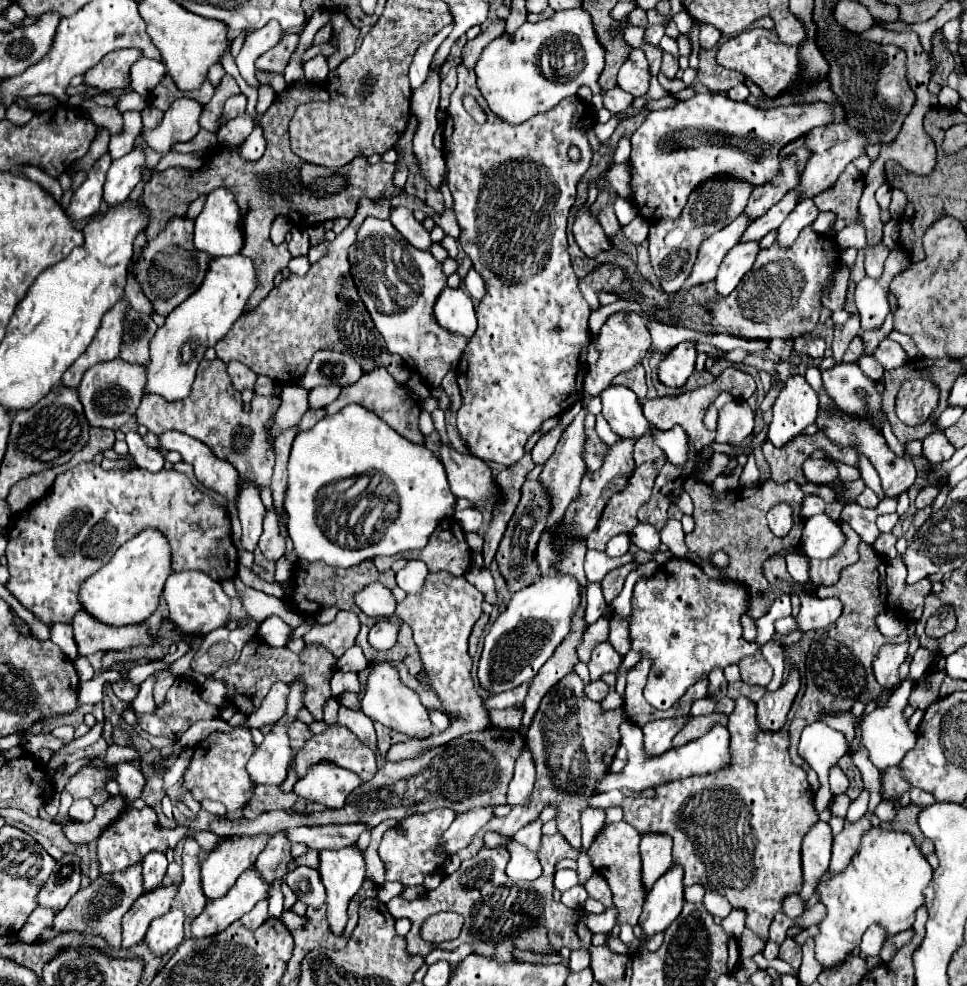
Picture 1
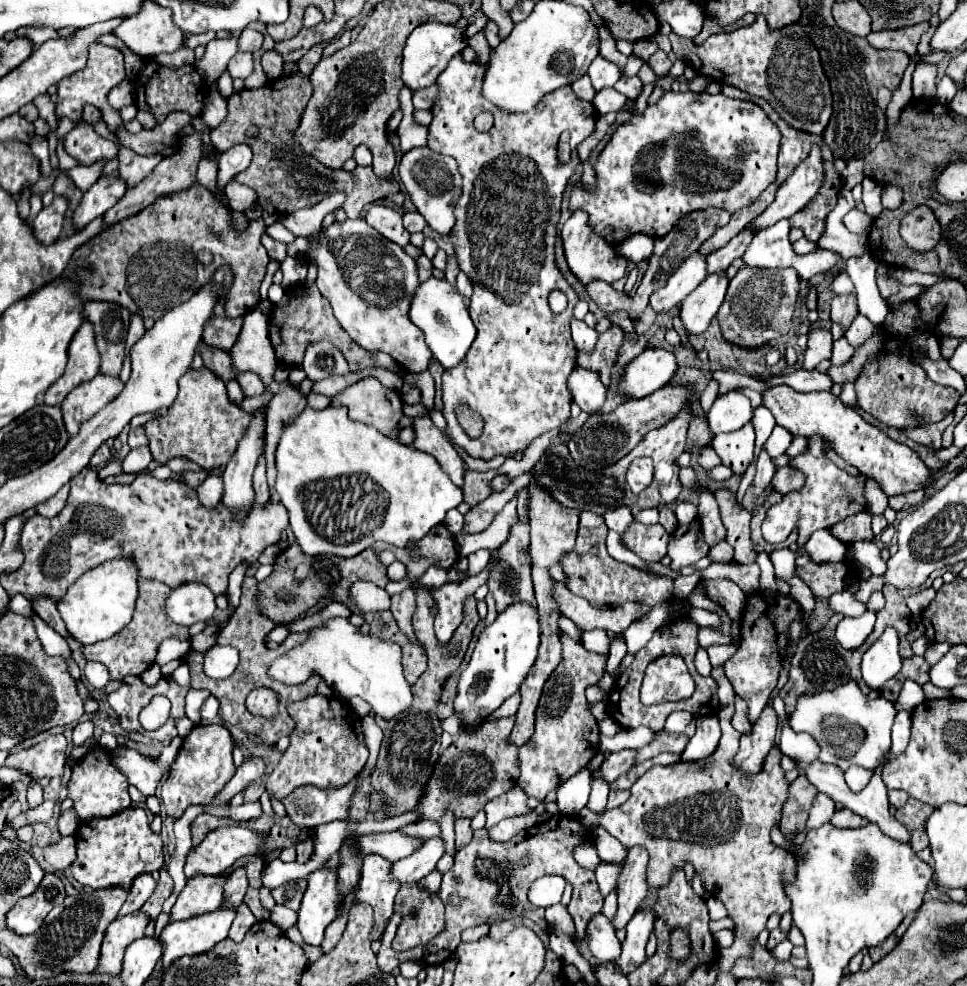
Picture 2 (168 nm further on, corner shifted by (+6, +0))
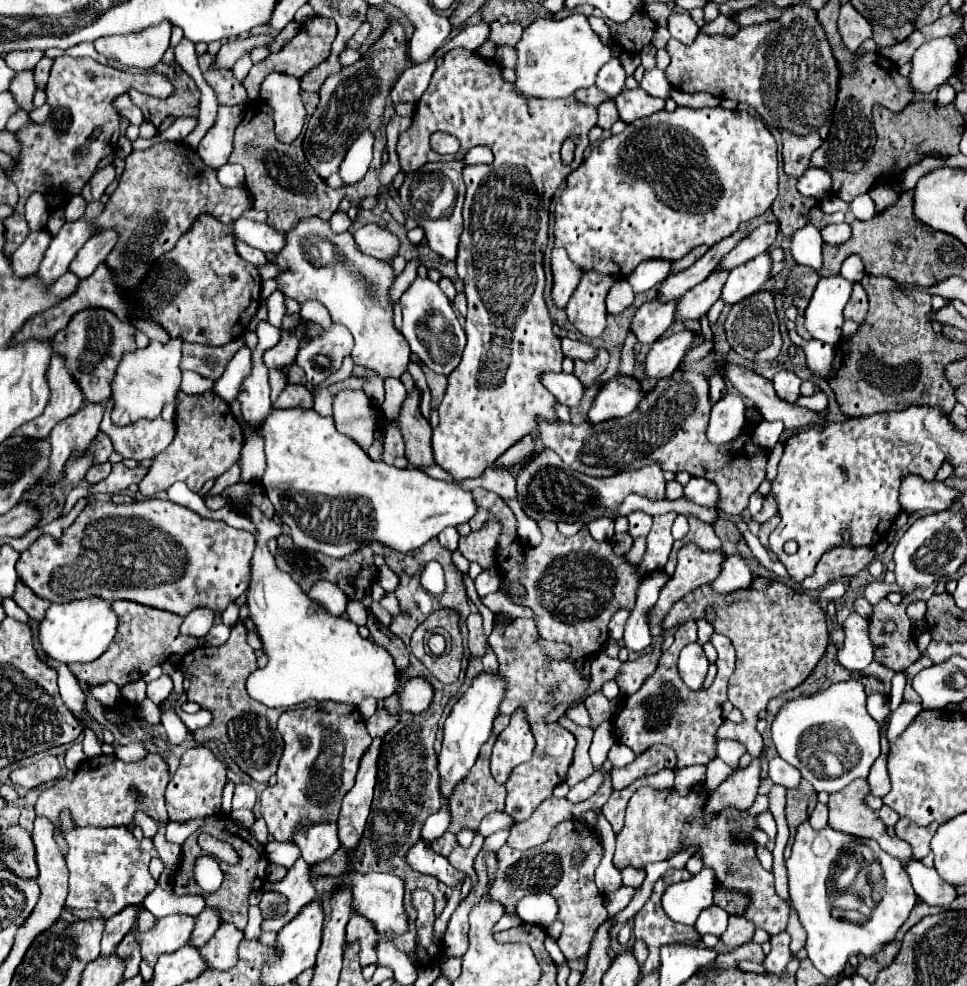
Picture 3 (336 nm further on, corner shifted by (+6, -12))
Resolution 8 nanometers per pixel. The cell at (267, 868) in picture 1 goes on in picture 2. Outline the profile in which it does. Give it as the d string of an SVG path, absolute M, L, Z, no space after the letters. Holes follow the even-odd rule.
M234 868L230 878L224 884L224 906L230 908L238 908L242 904L242 898L248 890L248 878L246 878L246 870L244 868Z

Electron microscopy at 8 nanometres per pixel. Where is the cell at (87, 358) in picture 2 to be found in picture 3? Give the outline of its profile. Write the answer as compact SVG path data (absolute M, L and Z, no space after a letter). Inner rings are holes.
M52 356L48 384L52 384L52 400L36 420L30 420L22 426L22 434L26 436L46 438L60 420L72 416L84 404L84 394L64 364L64 356Z

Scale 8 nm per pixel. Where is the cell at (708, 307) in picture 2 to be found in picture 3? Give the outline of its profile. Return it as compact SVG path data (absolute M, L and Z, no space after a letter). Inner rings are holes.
M680 330L668 338L660 338L652 344L652 350L648 352L644 364L646 364L646 372L648 378L666 378L670 376L678 364L682 362L684 354L692 348L694 338L698 332L694 330Z

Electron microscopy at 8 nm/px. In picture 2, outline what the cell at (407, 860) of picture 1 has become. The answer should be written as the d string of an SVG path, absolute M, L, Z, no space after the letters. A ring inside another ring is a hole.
M368 854L364 856L364 866L360 874L358 892L354 894L354 904L364 902L374 908L374 928L372 928L372 942L378 940L386 926L390 916L394 914L394 896L400 888L400 884L390 882L390 866L392 862L384 860L382 856Z

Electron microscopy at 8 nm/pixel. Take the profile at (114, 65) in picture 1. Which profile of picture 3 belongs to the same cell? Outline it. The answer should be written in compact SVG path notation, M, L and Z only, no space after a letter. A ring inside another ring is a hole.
M60 56L56 58L50 80L46 86L46 102L52 106L52 114L44 124L28 122L24 128L20 128L16 134L20 136L24 144L24 152L20 152L18 168L14 172L8 172L12 176L12 182L18 186L20 192L20 202L14 208L14 214L4 220L6 226L6 256L10 256L26 238L28 234L28 224L24 220L24 202L32 192L44 192L48 198L50 210L62 208L64 200L62 194L80 194L84 184L90 180L92 172L98 168L100 160L106 158L116 150L118 136L120 136L120 116L112 106L112 100L128 92L128 88L138 88L141 93L157 98L167 98L172 94L172 84L155 72L132 73L118 70L114 66L104 66L92 58L72 58L72 56ZM94 128L102 128L102 136L98 136L92 146L88 146L88 156L86 158L76 158L76 150L88 142L90 134ZM48 172L52 174L52 186L46 188L46 182L42 174Z

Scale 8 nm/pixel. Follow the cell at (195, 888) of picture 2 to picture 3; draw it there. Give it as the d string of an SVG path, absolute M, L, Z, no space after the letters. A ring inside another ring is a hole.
M172 914L160 918L152 930L138 936L142 946L142 960L154 966L160 954L174 952L176 948L188 944L194 932L194 924L196 918L188 914Z

